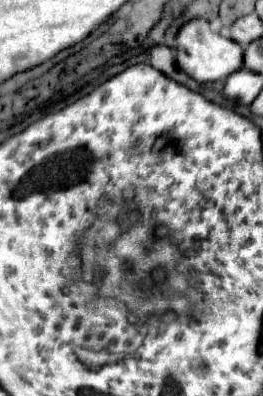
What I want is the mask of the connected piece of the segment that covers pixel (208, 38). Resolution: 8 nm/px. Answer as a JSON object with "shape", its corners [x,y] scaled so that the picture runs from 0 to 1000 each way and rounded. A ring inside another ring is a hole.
{"shape":[[[734,45],[703,56],[665,96],[673,116],[673,162],[696,182],[711,182],[749,207],[817,207],[863,197],[878,182],[909,177],[924,162],[924,121],[886,101],[825,86],[802,76],[779,45]]]}

